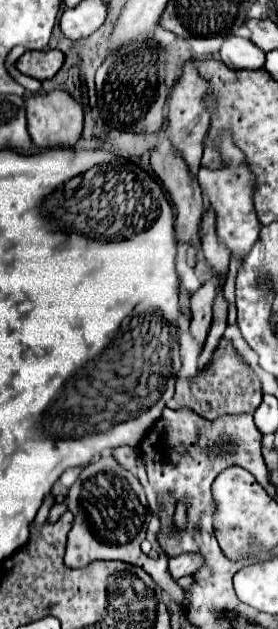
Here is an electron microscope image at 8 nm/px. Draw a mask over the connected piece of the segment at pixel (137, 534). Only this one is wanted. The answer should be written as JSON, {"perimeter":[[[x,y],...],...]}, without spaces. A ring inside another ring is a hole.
{"perimeter":[[[101,457],[99,461],[87,465],[75,485],[67,495],[67,507],[75,515],[73,529],[67,539],[65,565],[71,569],[85,567],[97,559],[119,559],[137,567],[143,567],[153,581],[181,607],[185,607],[187,591],[173,581],[167,569],[167,561],[153,561],[147,557],[139,545],[145,539],[147,523],[151,517],[143,487],[139,479],[125,471],[113,457]]]}

